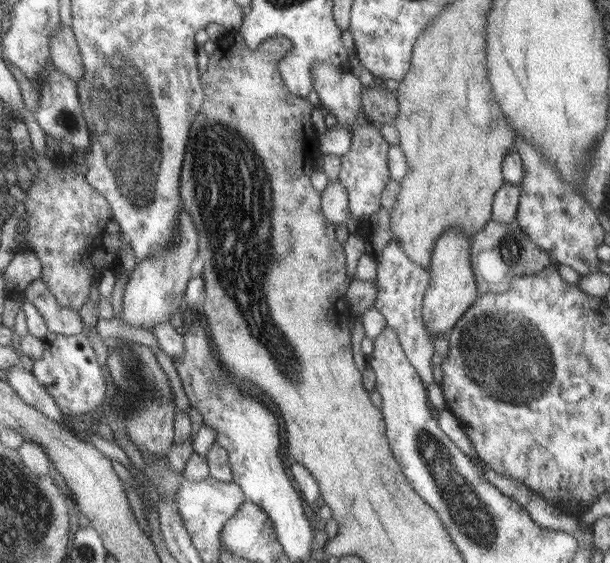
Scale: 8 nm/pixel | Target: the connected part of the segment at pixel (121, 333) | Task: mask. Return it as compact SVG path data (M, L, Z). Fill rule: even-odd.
M99 316L96 329L97 333L104 339L109 337L121 338L122 340L134 341L157 349L156 338L151 331L130 326L119 317L108 320Z

